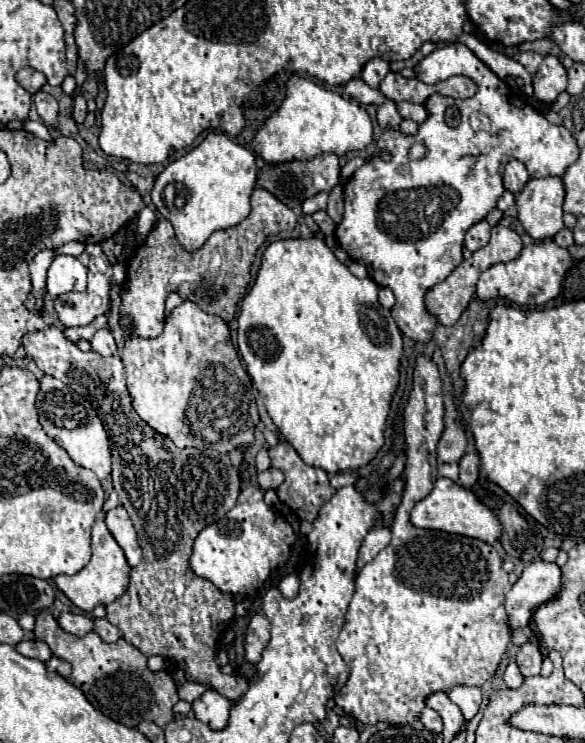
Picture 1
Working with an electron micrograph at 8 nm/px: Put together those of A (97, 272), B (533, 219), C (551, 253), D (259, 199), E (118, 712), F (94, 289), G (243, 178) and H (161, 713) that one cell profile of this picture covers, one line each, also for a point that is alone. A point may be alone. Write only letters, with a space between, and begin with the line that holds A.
A F
B
C
D
E H
G

